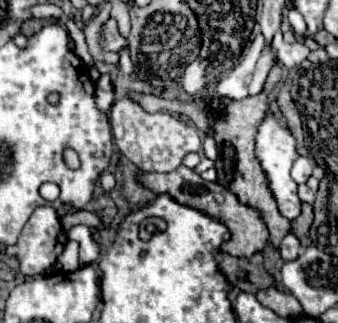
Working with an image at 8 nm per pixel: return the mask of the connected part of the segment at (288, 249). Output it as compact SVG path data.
M289 232L289 234L283 238L281 246L279 246L281 258L283 258L283 260L295 260L295 258L299 256L299 250L301 250L299 238L297 238L293 232Z

